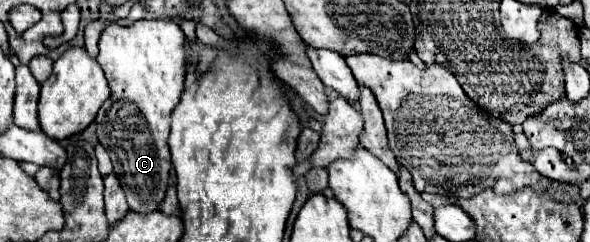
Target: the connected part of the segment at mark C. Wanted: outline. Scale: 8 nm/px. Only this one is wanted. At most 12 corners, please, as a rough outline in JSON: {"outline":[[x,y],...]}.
{"outline":[[171,20],[107,24],[99,144],[129,210],[159,210],[185,86]]}

